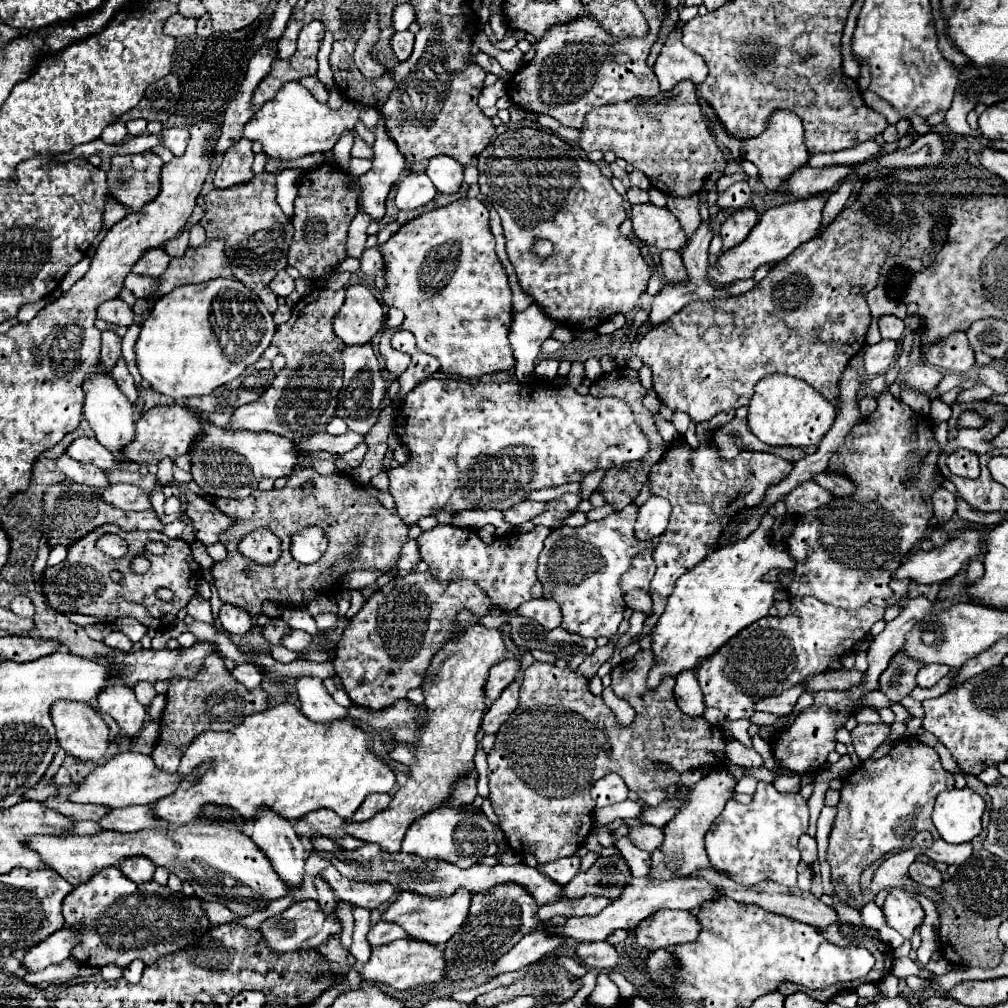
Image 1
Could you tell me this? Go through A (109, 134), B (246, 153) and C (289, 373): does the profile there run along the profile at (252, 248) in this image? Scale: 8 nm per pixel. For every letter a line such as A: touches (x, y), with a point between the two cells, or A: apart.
A: apart
B: touches (235, 185)
C: apart

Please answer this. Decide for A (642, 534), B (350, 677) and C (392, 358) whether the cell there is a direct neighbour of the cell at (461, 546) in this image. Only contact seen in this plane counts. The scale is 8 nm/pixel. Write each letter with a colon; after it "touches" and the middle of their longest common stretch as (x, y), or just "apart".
A: apart
B: touches (463, 579)
C: apart

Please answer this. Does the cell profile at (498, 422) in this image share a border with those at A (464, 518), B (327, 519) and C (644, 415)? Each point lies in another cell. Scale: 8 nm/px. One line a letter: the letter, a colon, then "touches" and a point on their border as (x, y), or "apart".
A: touches (480, 509)
B: touches (401, 518)
C: touches (629, 408)

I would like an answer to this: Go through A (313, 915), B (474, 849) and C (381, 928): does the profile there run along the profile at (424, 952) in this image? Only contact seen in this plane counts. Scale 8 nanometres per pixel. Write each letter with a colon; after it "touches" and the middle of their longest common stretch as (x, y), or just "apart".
A: apart
B: apart
C: touches (390, 942)

